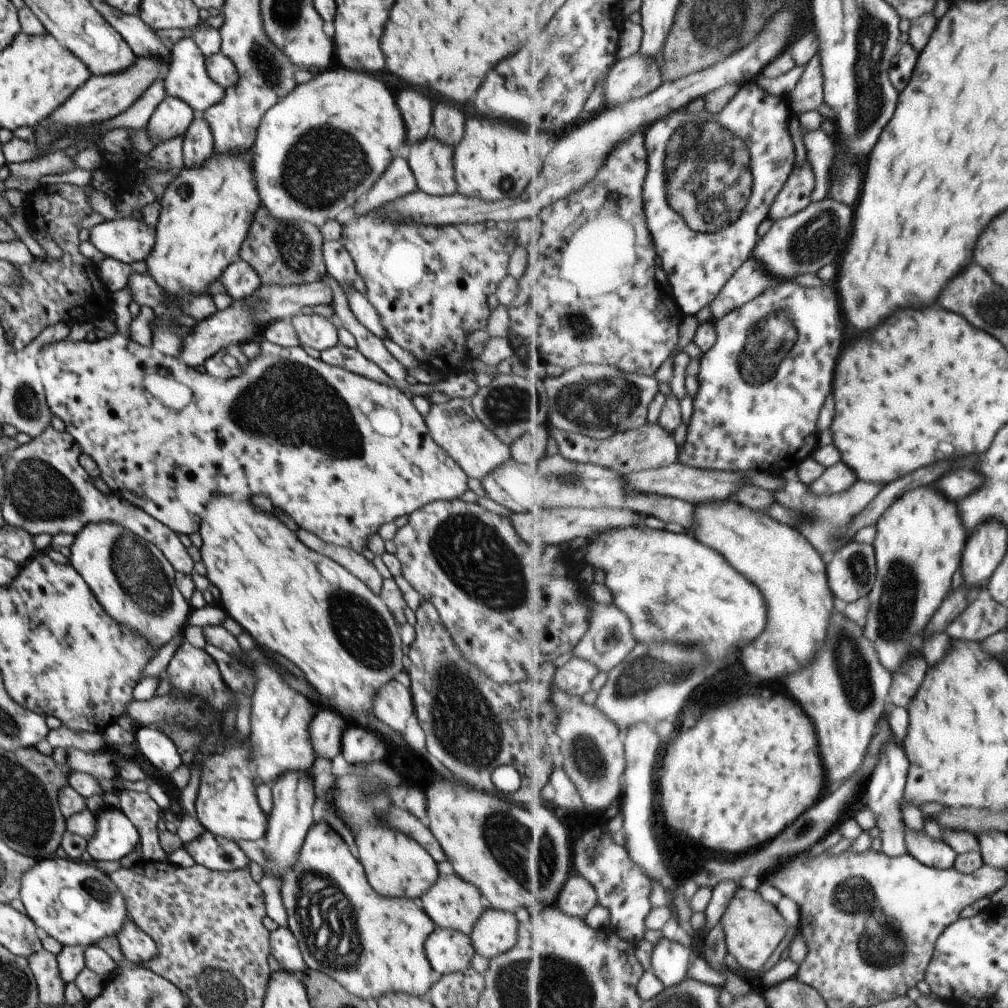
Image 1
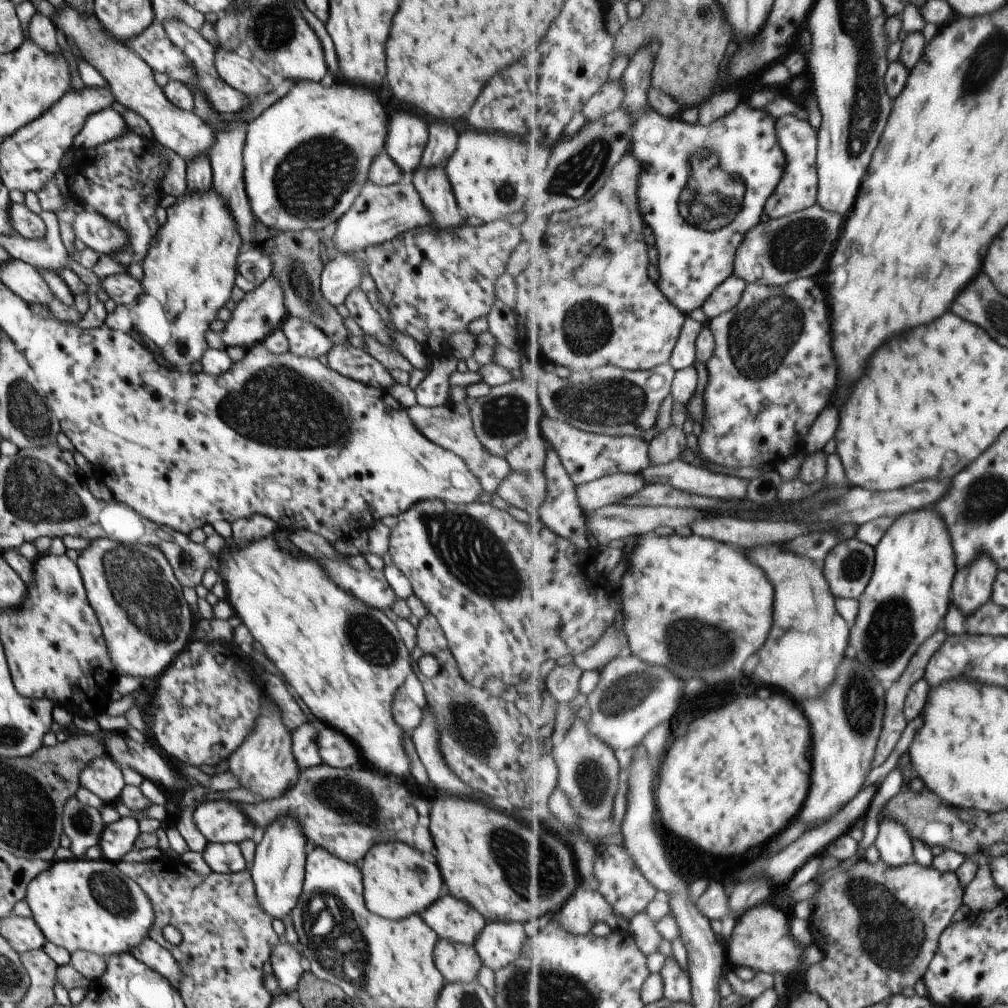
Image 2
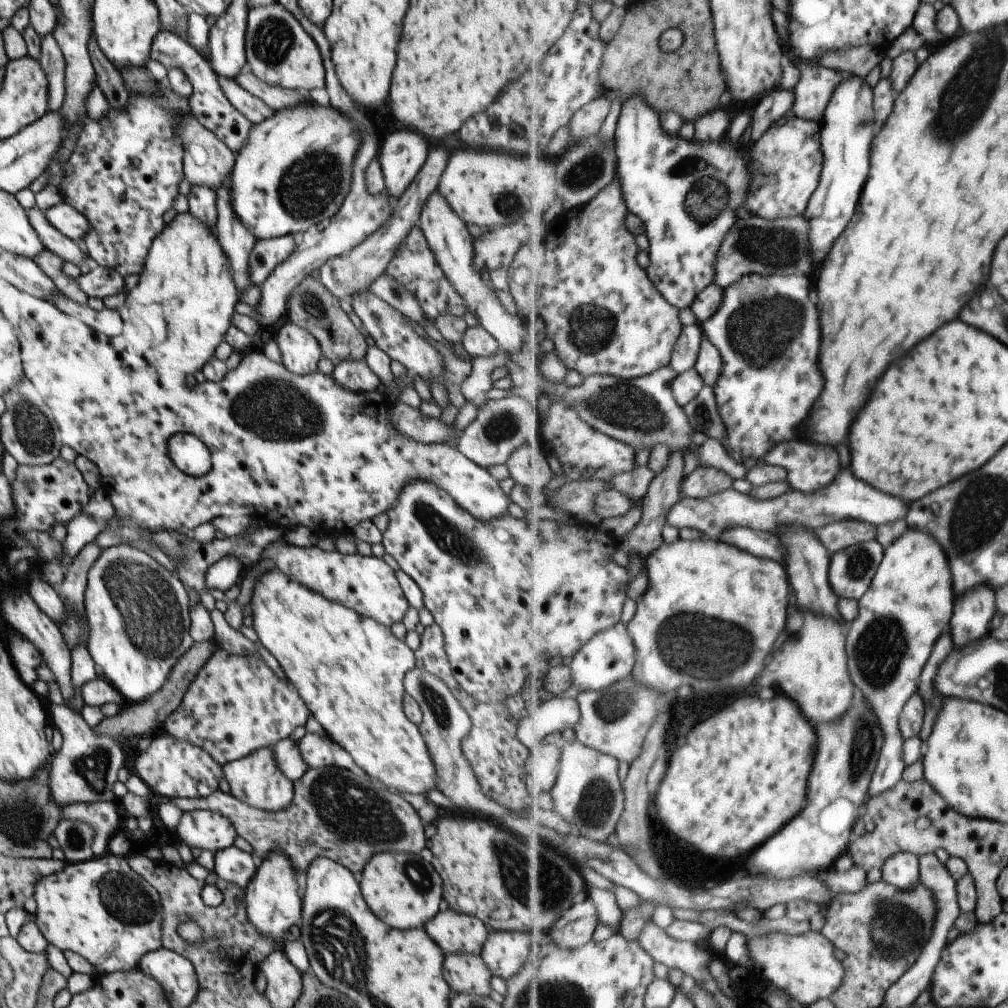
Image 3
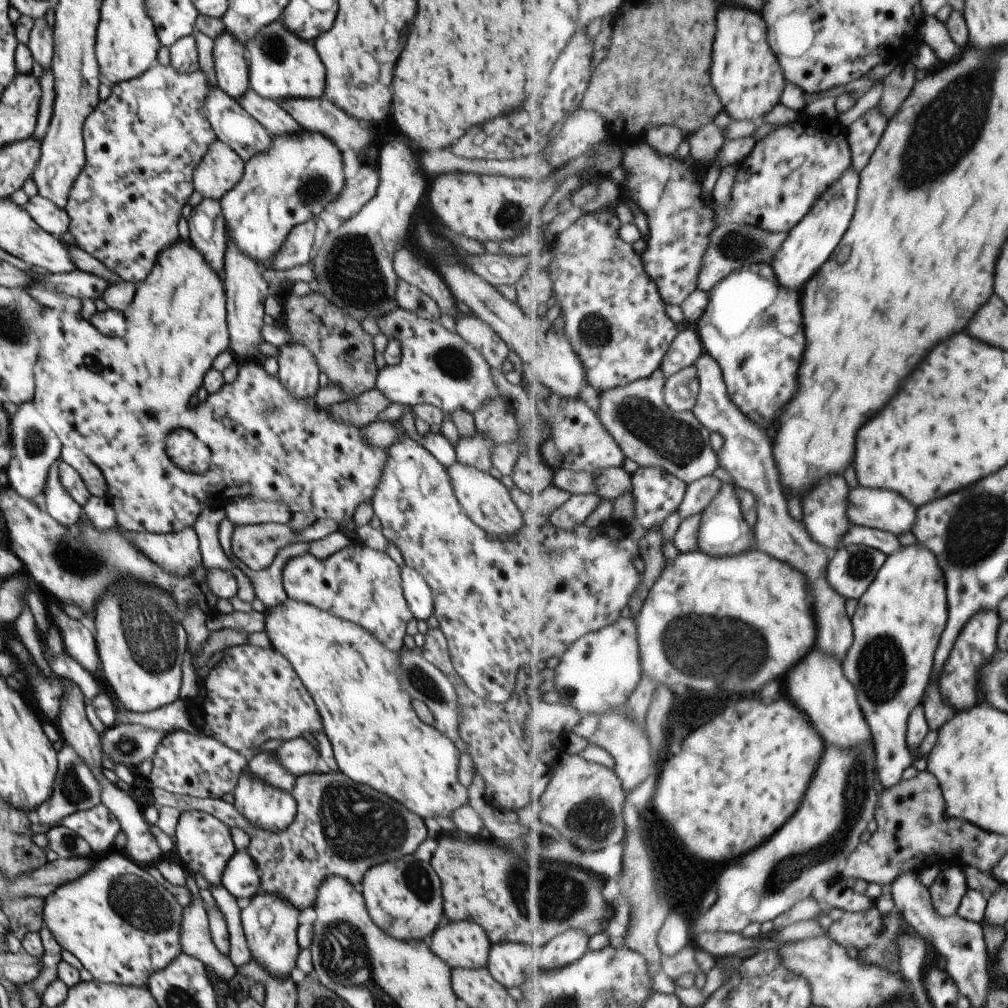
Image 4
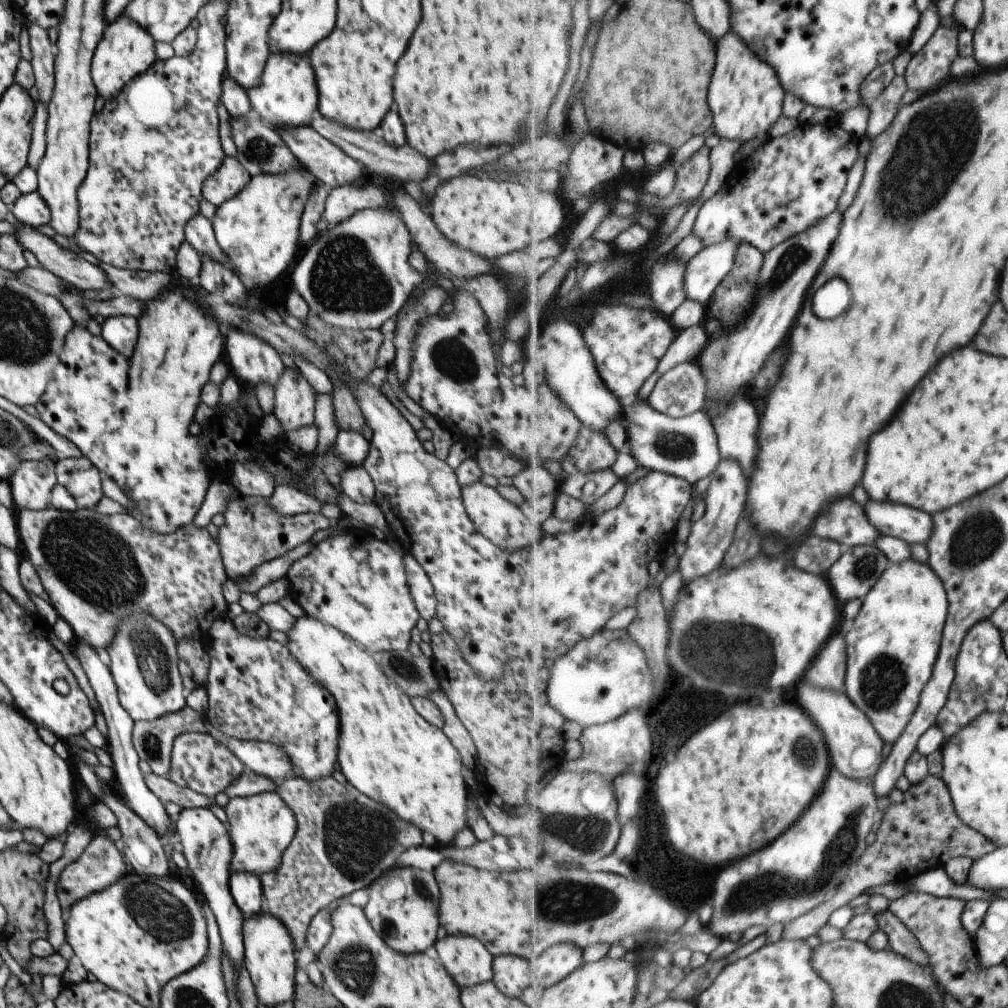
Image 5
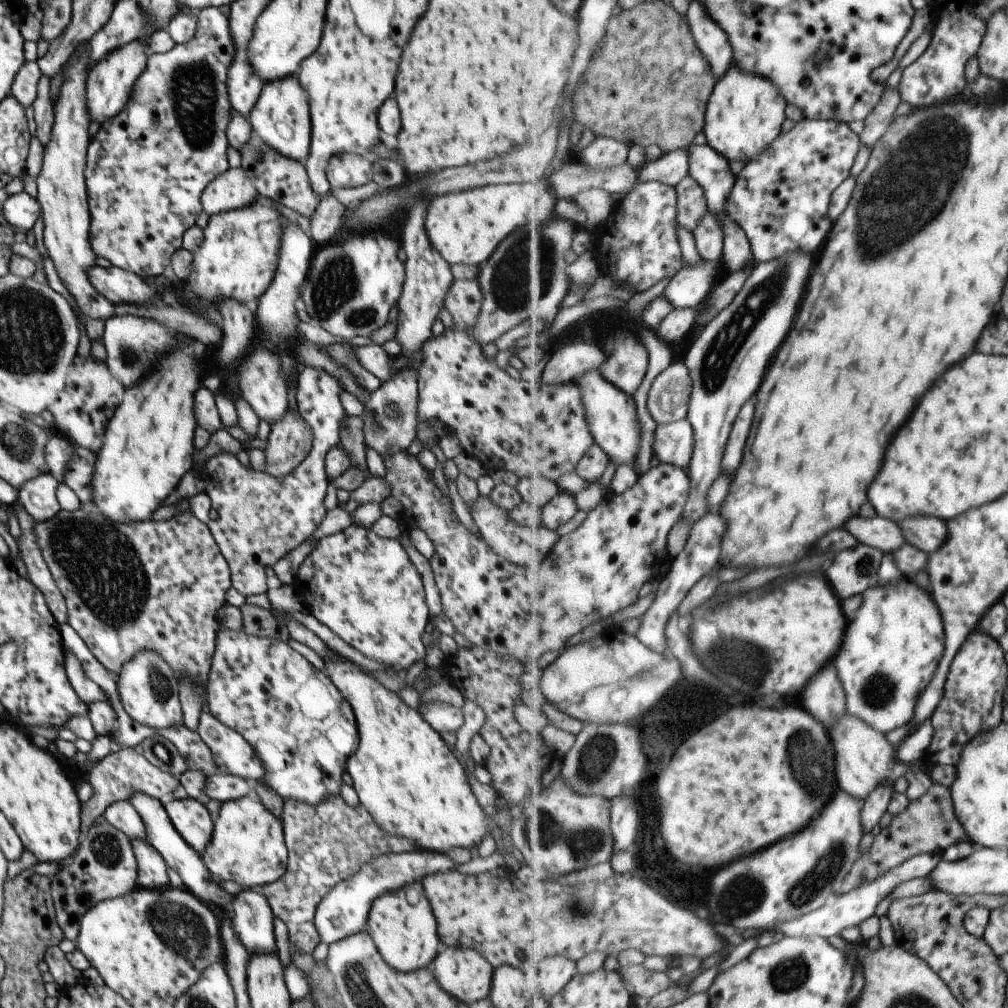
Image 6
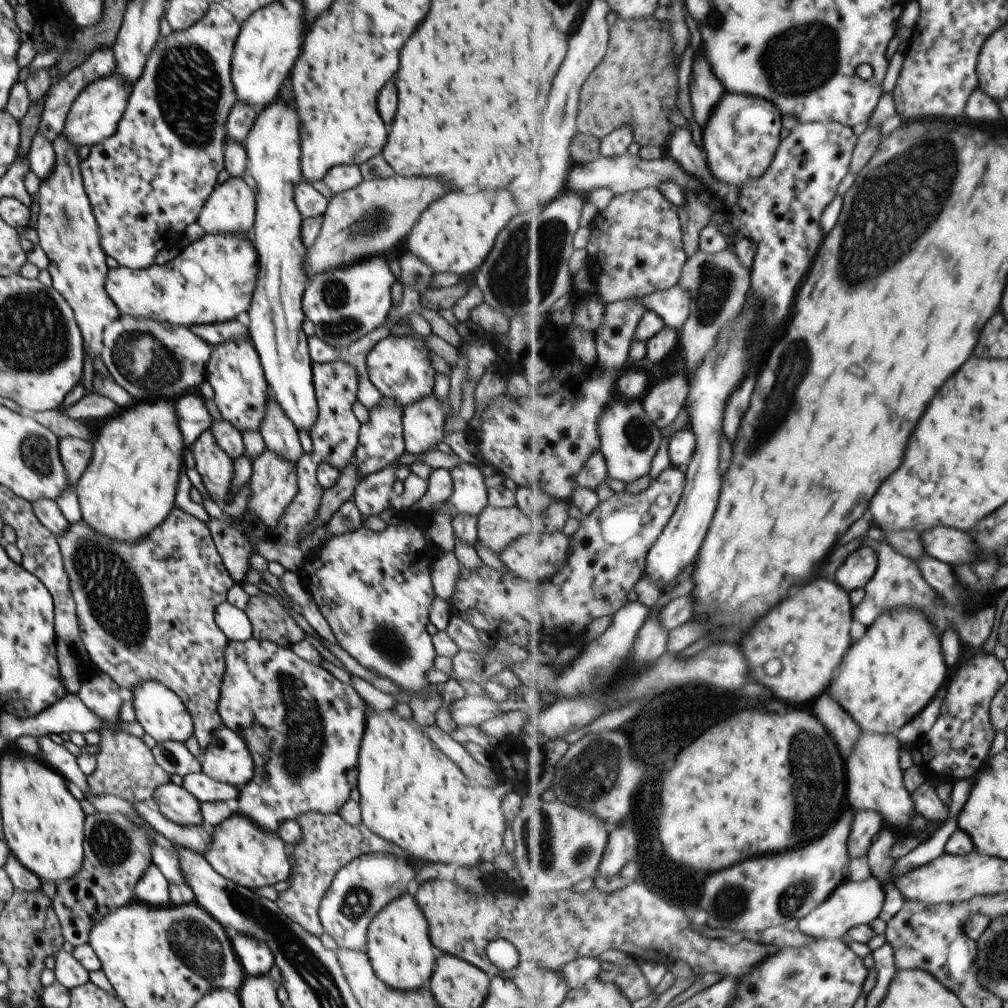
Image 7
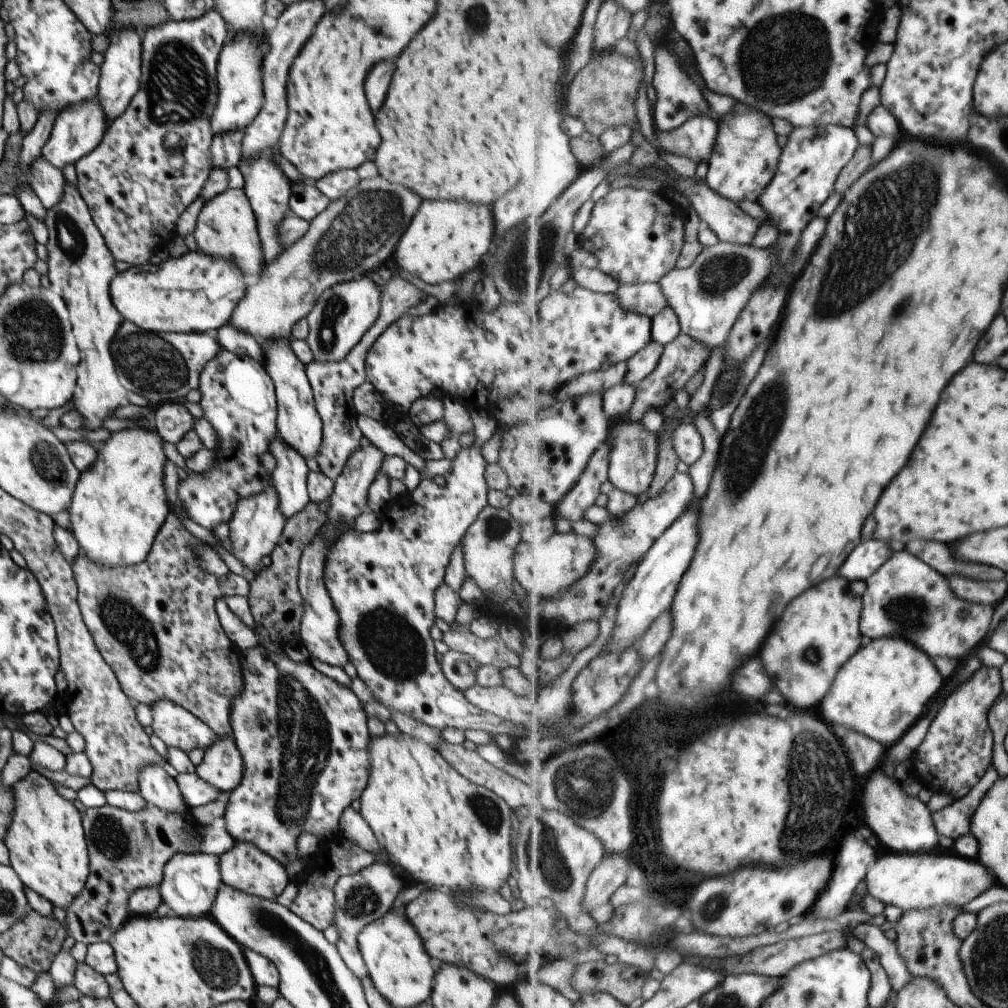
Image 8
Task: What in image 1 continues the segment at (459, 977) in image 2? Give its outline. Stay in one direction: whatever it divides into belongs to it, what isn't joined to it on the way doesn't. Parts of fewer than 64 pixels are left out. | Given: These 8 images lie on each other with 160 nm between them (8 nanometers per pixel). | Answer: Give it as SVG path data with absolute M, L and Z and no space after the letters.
M437 927L425 938L424 950L429 966L440 975L467 970L475 954L468 936Z

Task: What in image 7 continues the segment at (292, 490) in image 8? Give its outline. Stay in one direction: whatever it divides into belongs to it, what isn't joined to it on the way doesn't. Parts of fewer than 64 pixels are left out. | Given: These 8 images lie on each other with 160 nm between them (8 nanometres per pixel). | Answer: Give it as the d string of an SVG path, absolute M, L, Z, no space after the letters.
M267 388L267 396L263 416L258 426L264 448L277 453L286 461L292 462L295 468L296 462L303 452L297 440L296 428L284 415L269 388Z

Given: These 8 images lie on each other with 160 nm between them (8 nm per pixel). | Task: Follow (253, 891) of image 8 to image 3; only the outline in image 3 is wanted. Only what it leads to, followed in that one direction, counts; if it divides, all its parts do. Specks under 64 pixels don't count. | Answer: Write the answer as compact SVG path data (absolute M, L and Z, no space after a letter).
M271 747L259 748L259 750L251 752L249 756L243 756L241 759L221 766L221 770L223 770L223 777L229 785L230 794L247 806L263 812L279 812L292 802L292 784L275 766Z

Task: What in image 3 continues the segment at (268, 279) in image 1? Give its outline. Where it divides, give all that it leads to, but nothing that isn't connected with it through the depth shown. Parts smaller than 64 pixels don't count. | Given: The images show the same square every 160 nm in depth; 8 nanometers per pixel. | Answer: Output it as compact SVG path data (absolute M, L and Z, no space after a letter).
M305 276L295 286L286 303L285 318L294 326L307 330L317 342L320 356L330 360L333 365L339 360L361 360L365 356L367 345L358 330L358 324L352 316L341 310L338 300L320 284L318 278Z

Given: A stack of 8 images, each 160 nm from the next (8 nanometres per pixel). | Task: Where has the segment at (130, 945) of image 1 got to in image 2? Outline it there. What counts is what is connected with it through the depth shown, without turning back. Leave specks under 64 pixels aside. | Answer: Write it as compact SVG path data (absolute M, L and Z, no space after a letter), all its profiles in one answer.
M147 937L137 945L137 948L129 950L129 954L145 967L163 976L173 988L179 988L181 968L177 966L173 956L165 948L159 946L157 942L153 942Z

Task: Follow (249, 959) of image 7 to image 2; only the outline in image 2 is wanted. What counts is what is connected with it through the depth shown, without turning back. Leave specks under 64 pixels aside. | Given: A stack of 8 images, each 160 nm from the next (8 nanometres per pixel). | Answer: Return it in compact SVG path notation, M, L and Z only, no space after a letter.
M208 843L201 858L212 872L219 874L234 874L246 869L245 860L235 843Z

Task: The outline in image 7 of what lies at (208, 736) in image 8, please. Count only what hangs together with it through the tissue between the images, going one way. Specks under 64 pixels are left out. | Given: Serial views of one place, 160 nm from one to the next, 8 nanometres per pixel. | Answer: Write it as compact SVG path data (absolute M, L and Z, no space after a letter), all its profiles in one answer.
M150 680L137 683L131 690L131 704L134 710L134 720L145 733L149 734L156 742L174 740L184 742L193 735L193 725L190 714L181 699L171 692L164 684Z

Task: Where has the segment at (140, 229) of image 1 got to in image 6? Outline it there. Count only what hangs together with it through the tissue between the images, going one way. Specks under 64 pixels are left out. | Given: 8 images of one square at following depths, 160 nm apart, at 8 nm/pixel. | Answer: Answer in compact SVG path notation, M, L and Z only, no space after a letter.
M25 191L9 195L1 203L1 214L10 226L21 230L30 230L35 220L39 218L39 203Z

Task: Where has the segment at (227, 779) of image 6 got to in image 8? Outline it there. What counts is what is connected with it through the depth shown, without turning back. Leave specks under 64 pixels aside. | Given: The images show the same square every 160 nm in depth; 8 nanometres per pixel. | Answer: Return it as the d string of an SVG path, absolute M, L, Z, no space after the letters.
M195 772L179 773L174 779L189 808L213 802L220 795L214 786L201 780Z

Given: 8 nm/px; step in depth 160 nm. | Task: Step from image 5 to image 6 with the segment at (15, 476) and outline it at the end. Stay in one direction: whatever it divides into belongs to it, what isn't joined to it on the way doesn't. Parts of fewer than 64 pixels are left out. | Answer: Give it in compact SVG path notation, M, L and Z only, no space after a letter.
M44 472L25 481L18 488L16 500L34 522L43 522L60 509L55 498L58 483L51 473Z

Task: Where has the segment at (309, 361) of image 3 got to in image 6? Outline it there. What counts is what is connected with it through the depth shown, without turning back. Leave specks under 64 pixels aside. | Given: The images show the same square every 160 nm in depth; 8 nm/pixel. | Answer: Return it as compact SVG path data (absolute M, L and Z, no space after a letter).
M287 407L280 419L270 424L266 438L265 473L285 477L307 456L312 434L298 410Z

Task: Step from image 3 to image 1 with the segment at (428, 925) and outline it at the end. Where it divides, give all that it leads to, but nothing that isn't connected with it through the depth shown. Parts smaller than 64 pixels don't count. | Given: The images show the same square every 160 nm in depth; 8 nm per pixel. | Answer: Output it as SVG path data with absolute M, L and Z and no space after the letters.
M438 874L437 882L420 898L423 905L421 909L435 927L457 930L457 932L461 932L465 936L471 933L473 924L477 922L481 912L486 910L486 902L481 898L481 894L477 892L477 888L467 884L467 882L463 882L455 874L447 876Z

